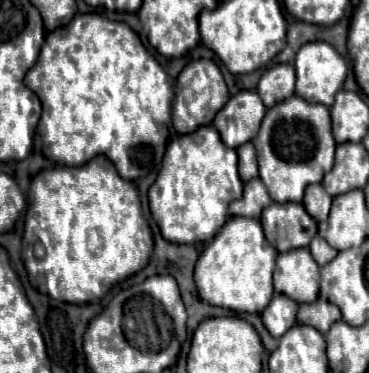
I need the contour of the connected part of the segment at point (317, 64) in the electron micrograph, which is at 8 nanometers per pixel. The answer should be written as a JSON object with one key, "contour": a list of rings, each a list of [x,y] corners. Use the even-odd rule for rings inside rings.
{"contour":[[[309,42],[299,48],[295,58],[297,86],[295,94],[307,102],[333,104],[347,76],[345,58],[327,42]]]}

